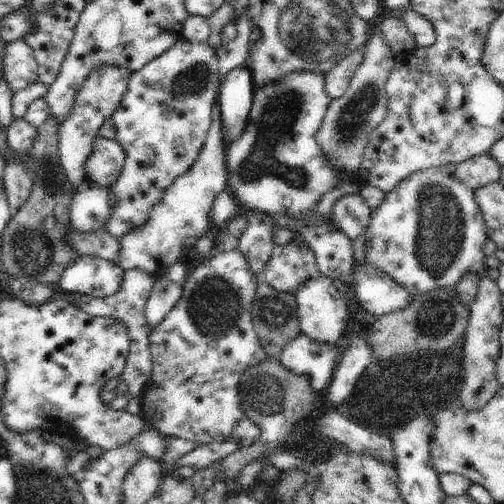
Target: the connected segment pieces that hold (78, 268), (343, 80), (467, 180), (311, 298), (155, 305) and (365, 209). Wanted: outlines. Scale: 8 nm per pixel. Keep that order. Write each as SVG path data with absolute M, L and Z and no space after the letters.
M79 256L78 260L74 260L64 270L57 287L64 293L79 292L82 295L94 296L94 298L108 298L120 290L124 282L125 271L118 263L99 256Z
M365 47L360 48L351 54L346 56L340 64L330 69L324 76L324 90L330 98L340 98L346 92L356 69L362 64Z
M486 153L457 165L452 176L458 177L466 186L478 188L490 182L499 182L502 169L498 162Z
M319 273L318 278L311 278L296 292L296 308L299 318L300 333L306 334L314 342L342 346L342 334L348 326L350 308L348 308L348 285L340 280L330 280Z
M160 276L153 284L150 296L145 304L145 315L150 328L158 326L162 318L175 308L175 304L182 296L183 285Z
M358 193L342 196L332 209L332 224L342 229L352 241L370 224L371 210Z

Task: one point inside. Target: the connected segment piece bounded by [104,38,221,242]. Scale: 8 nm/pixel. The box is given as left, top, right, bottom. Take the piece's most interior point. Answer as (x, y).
(161, 123)

